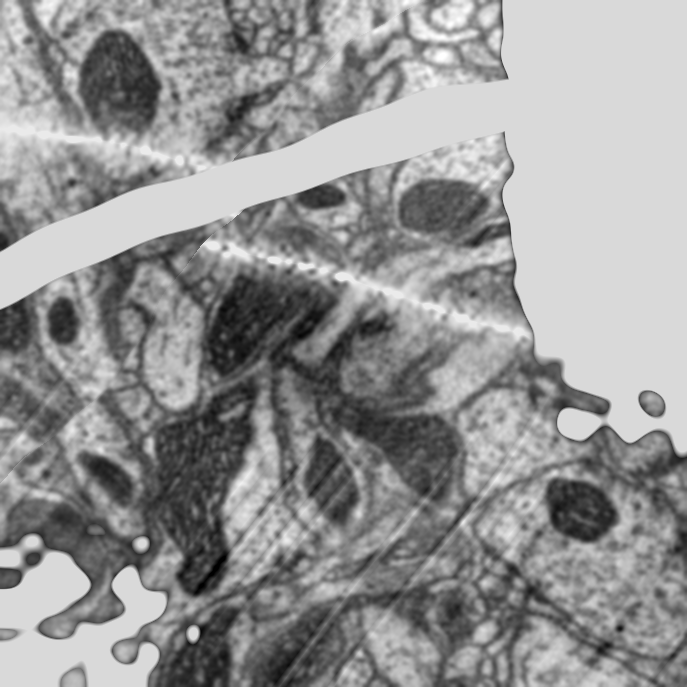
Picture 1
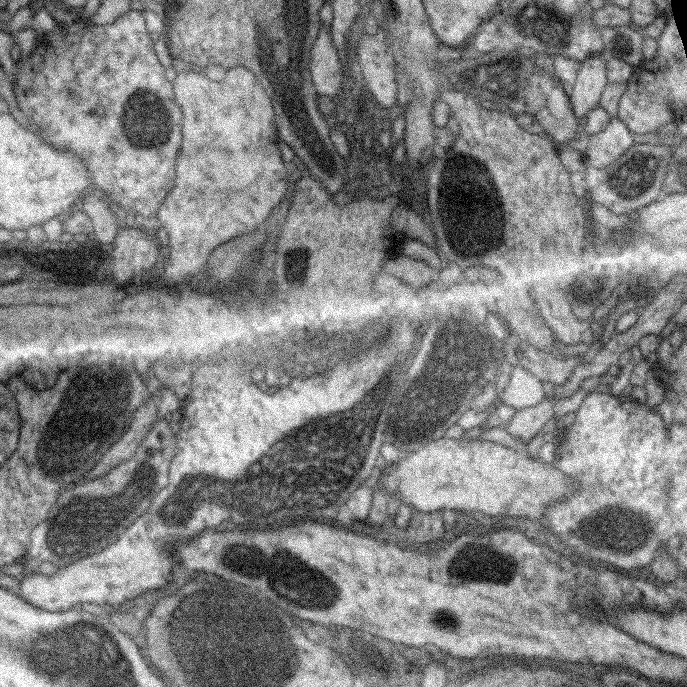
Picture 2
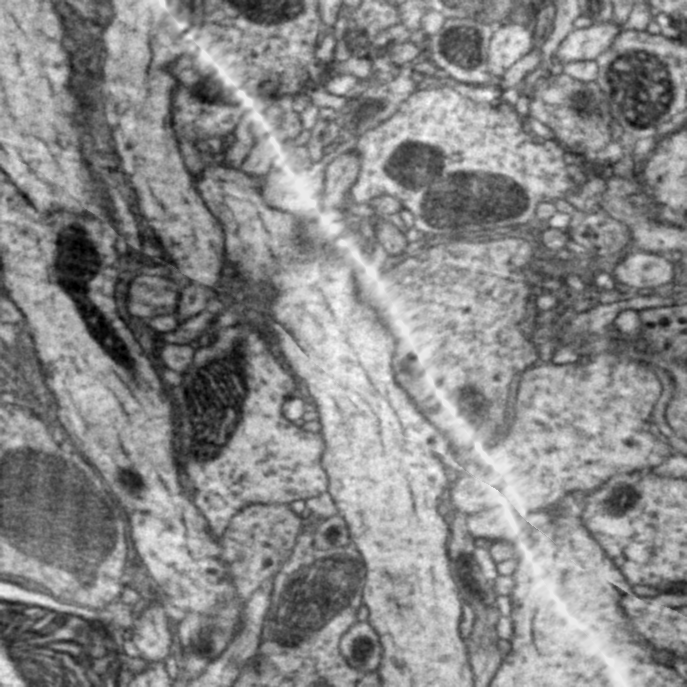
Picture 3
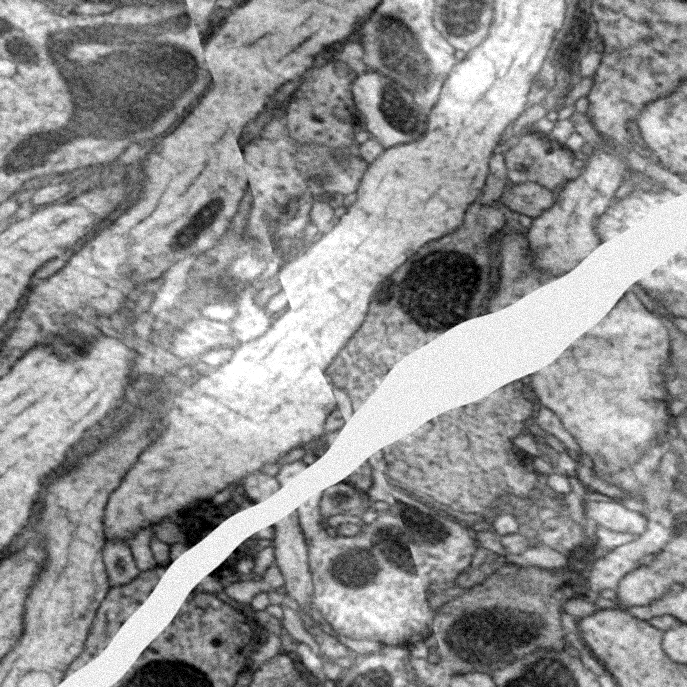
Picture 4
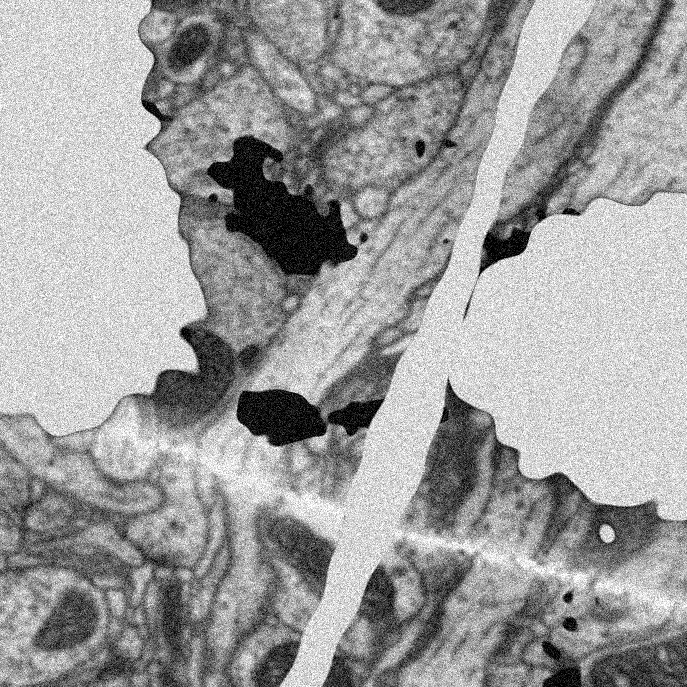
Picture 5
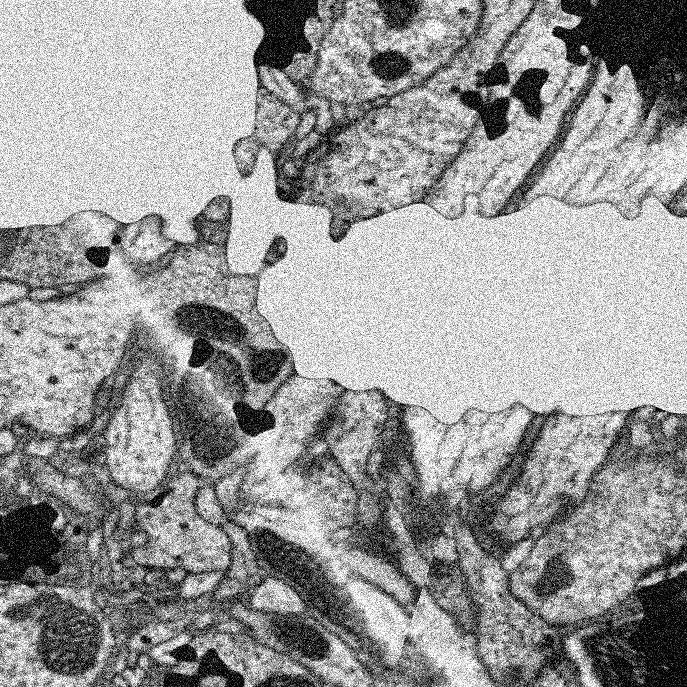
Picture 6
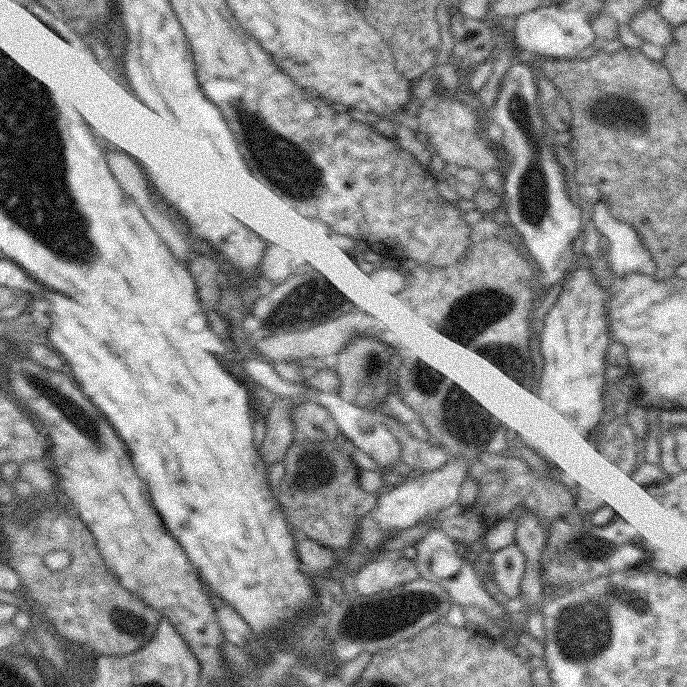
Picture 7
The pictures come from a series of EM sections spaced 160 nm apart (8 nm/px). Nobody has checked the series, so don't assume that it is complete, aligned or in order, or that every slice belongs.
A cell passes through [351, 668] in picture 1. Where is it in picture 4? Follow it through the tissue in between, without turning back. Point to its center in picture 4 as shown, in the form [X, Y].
[464, 11]

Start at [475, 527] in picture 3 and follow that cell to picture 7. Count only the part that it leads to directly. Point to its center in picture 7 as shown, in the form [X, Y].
[538, 501]

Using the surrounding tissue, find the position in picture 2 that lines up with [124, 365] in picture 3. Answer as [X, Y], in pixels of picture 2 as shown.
[358, 545]

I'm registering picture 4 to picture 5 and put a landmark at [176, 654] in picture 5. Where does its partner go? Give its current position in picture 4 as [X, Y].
[571, 54]

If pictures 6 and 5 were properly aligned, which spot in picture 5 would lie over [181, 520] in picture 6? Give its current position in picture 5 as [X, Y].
[172, 492]

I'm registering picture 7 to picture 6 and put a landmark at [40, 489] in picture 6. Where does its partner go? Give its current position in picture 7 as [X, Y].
[669, 464]

